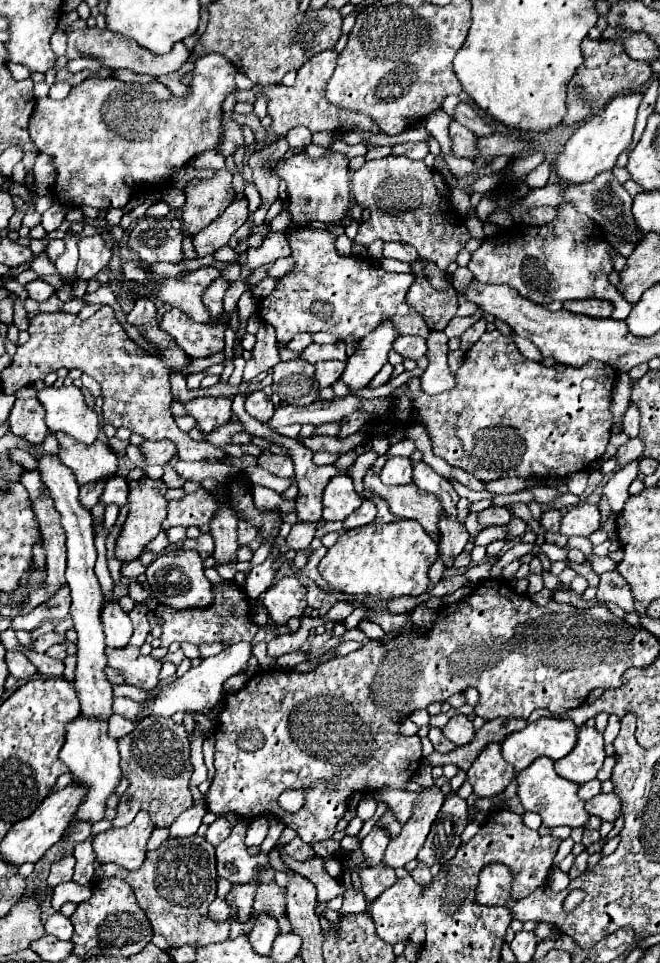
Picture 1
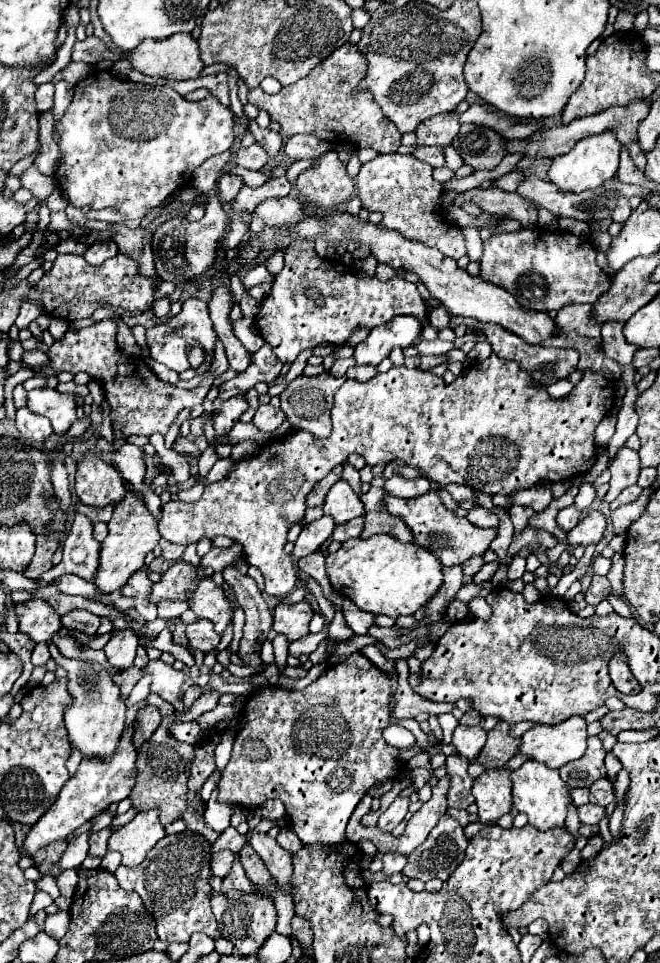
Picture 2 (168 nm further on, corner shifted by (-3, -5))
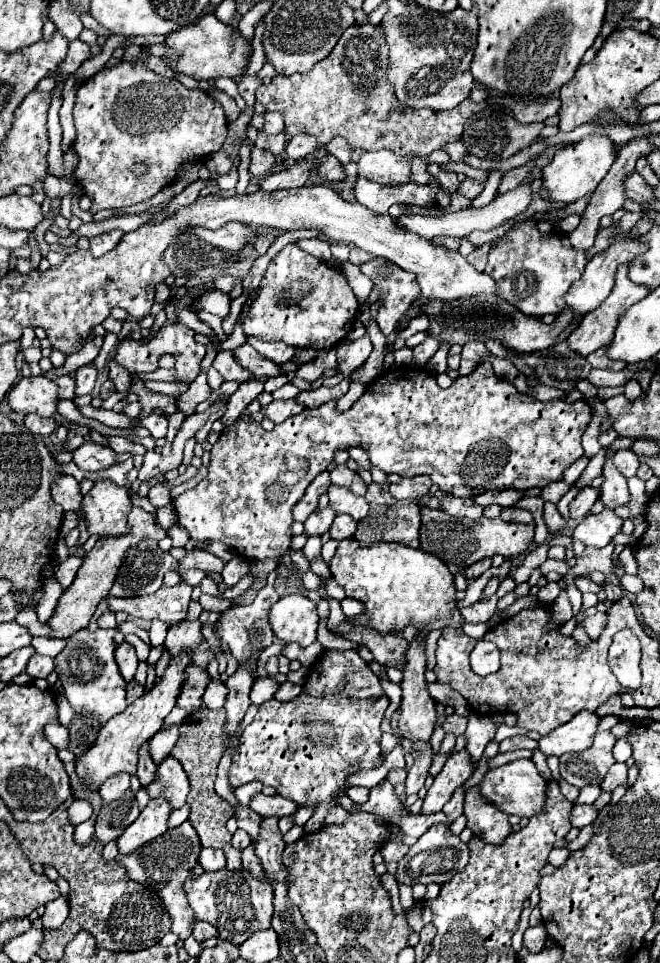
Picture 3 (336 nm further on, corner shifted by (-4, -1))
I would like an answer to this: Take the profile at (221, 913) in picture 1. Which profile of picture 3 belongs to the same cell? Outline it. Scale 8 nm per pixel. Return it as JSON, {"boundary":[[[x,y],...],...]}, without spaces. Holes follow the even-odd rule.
{"boundary":[[[223,867],[215,873],[203,873],[187,879],[183,883],[183,889],[187,893],[189,907],[195,913],[195,919],[211,923],[219,931],[219,939],[241,945],[257,929],[271,927],[273,887],[263,879],[255,879],[247,869],[229,871],[227,867]]]}

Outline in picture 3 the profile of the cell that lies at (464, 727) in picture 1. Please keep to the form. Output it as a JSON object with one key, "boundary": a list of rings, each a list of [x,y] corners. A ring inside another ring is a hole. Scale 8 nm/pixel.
{"boundary":[[[471,713],[469,715],[469,725],[467,725],[467,751],[475,761],[483,757],[483,751],[489,741],[493,741],[497,731],[497,725],[491,721],[491,717],[481,715],[481,713]]]}

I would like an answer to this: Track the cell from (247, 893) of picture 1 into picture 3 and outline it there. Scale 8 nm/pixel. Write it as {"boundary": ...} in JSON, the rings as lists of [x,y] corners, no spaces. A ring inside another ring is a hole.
{"boundary":[[[203,709],[203,711],[195,711],[195,713],[187,715],[185,723],[181,723],[181,727],[179,727],[179,739],[177,739],[175,747],[171,749],[171,755],[183,765],[183,769],[189,777],[189,783],[191,783],[191,791],[187,795],[187,805],[191,807],[189,821],[191,821],[193,829],[197,831],[201,845],[221,849],[227,857],[227,867],[235,871],[235,869],[241,869],[241,851],[231,845],[231,835],[225,829],[227,819],[233,817],[235,811],[213,789],[213,783],[217,777],[217,765],[225,751],[221,747],[221,727],[225,727],[223,709],[217,709],[217,711]]]}

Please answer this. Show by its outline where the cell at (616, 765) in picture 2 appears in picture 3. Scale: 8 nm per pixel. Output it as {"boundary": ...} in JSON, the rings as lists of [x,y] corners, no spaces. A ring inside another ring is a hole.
{"boundary":[[[627,735],[621,737],[617,743],[615,743],[615,749],[613,749],[613,755],[617,761],[627,761],[631,757],[633,749],[631,749],[631,743],[627,741]]]}

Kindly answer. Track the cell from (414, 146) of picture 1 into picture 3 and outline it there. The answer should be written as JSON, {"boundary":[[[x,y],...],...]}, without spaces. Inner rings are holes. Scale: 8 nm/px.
{"boundary":[[[457,141],[457,143],[449,143],[449,145],[445,145],[445,151],[449,153],[449,157],[451,157],[451,161],[455,161],[455,163],[459,163],[459,161],[463,161],[463,157],[465,157],[465,155],[469,153],[463,141]]]}

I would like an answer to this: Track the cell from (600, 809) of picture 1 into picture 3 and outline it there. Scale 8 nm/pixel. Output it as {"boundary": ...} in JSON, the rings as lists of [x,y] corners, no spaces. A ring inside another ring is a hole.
{"boundary":[[[573,805],[573,811],[571,811],[571,825],[581,829],[585,825],[591,825],[593,821],[597,819],[597,809],[593,805]]]}

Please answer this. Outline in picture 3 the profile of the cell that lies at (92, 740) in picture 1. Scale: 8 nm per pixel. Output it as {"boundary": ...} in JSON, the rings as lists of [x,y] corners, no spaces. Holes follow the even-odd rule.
{"boundary":[[[81,629],[77,635],[71,635],[67,639],[65,649],[53,659],[55,673],[59,675],[59,681],[63,685],[65,697],[69,699],[71,707],[75,711],[81,711],[83,715],[93,715],[97,721],[105,723],[113,715],[125,711],[125,679],[119,673],[119,667],[115,663],[115,633],[117,629],[97,629],[87,631]]]}

